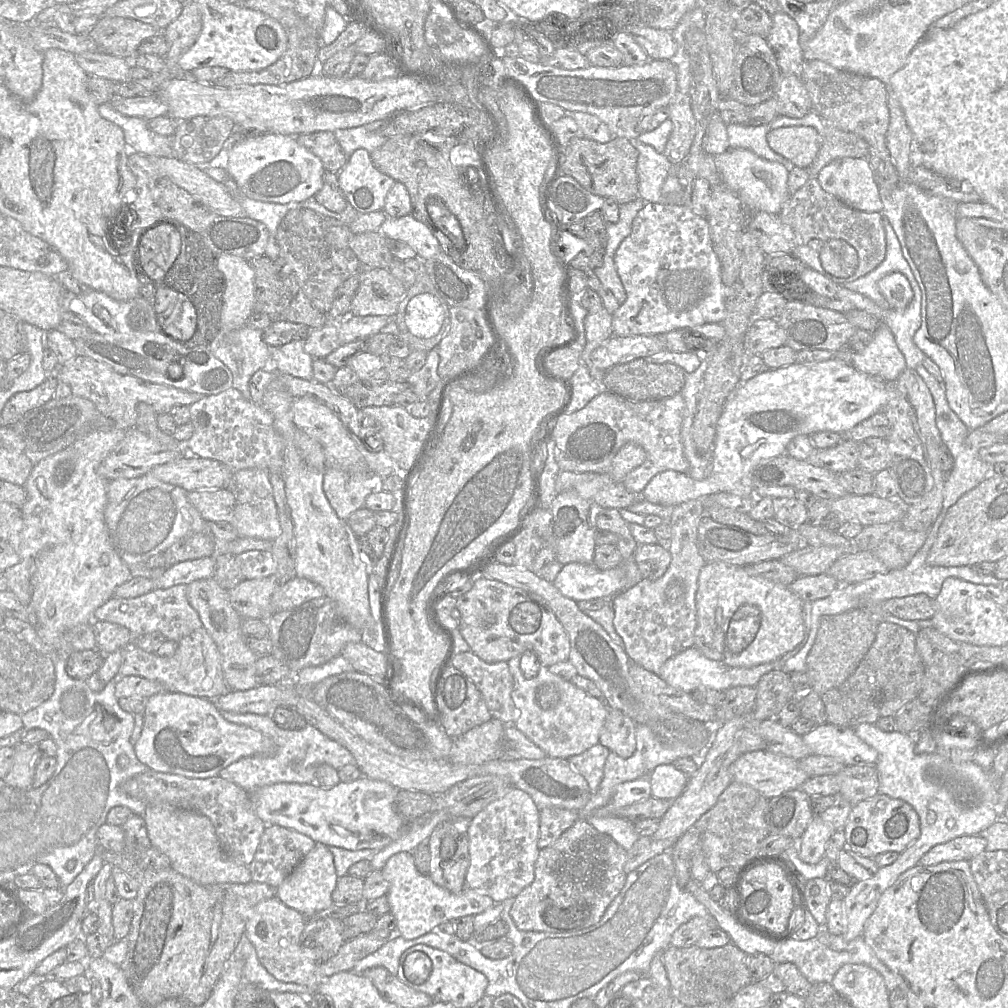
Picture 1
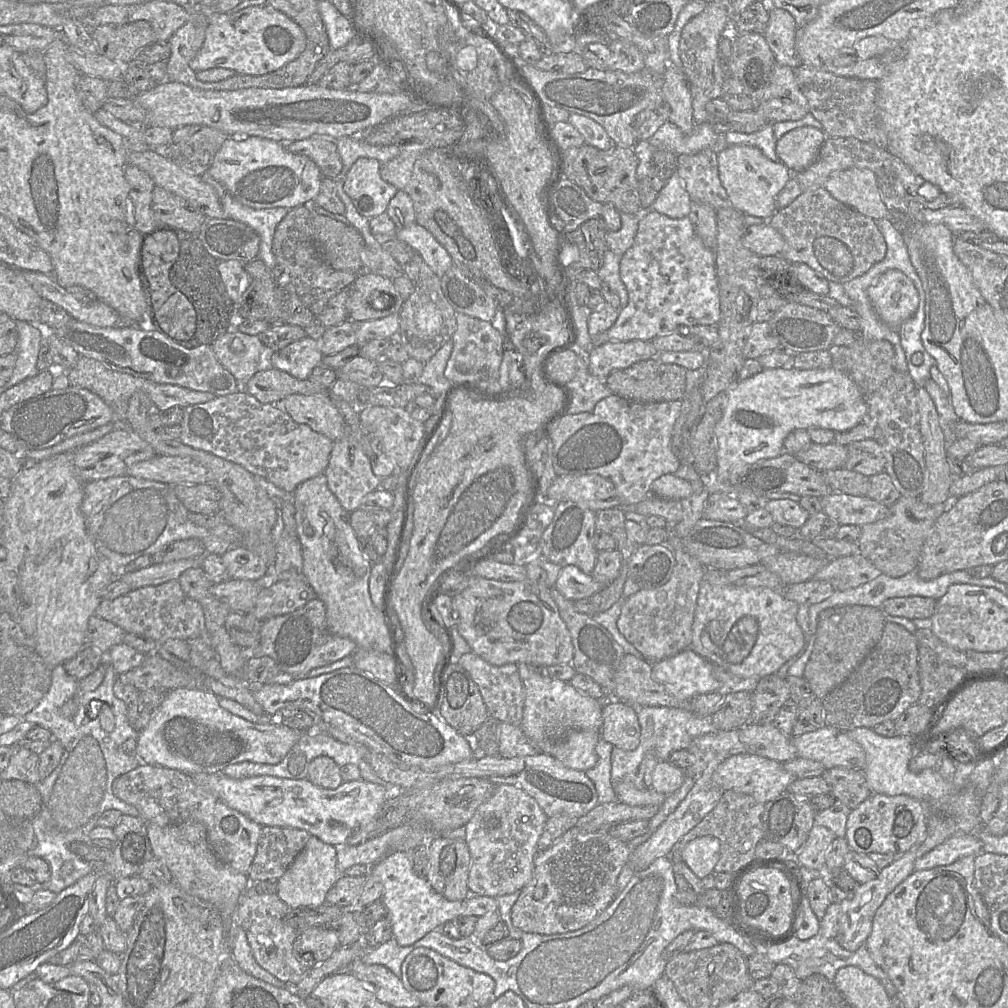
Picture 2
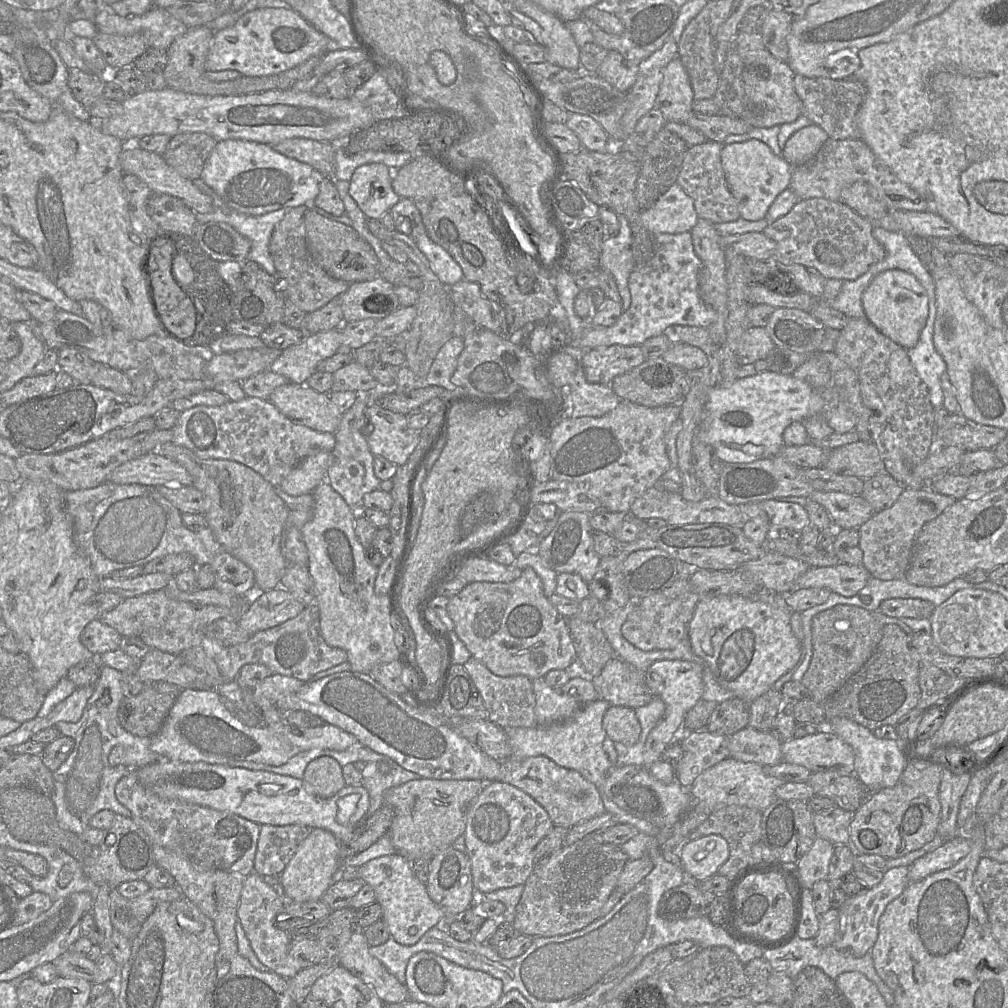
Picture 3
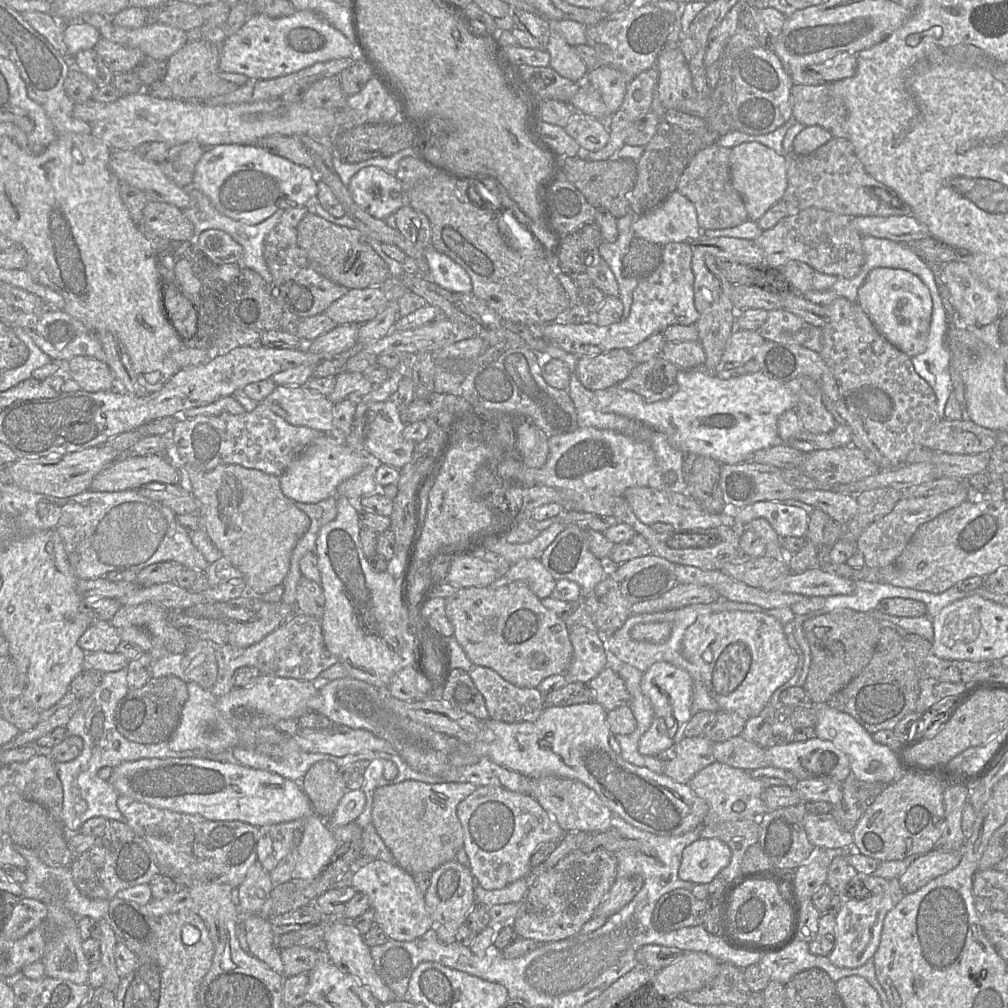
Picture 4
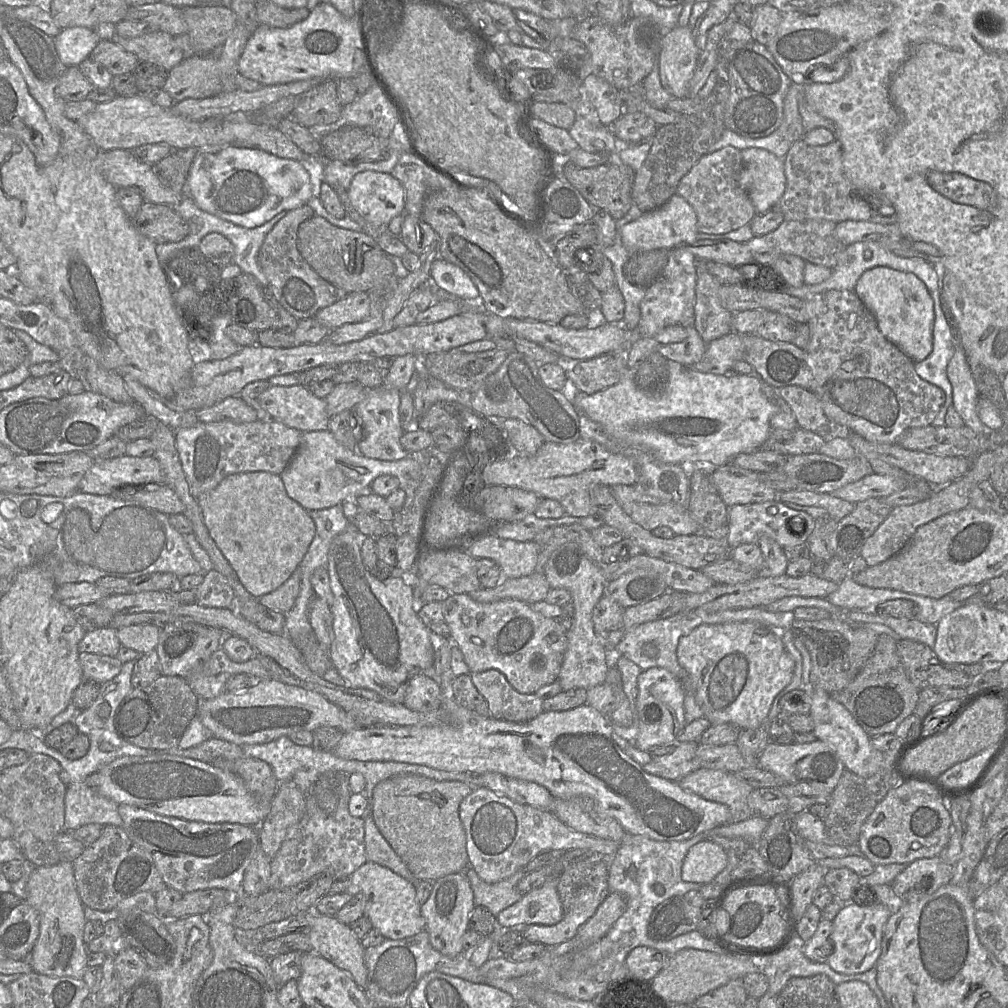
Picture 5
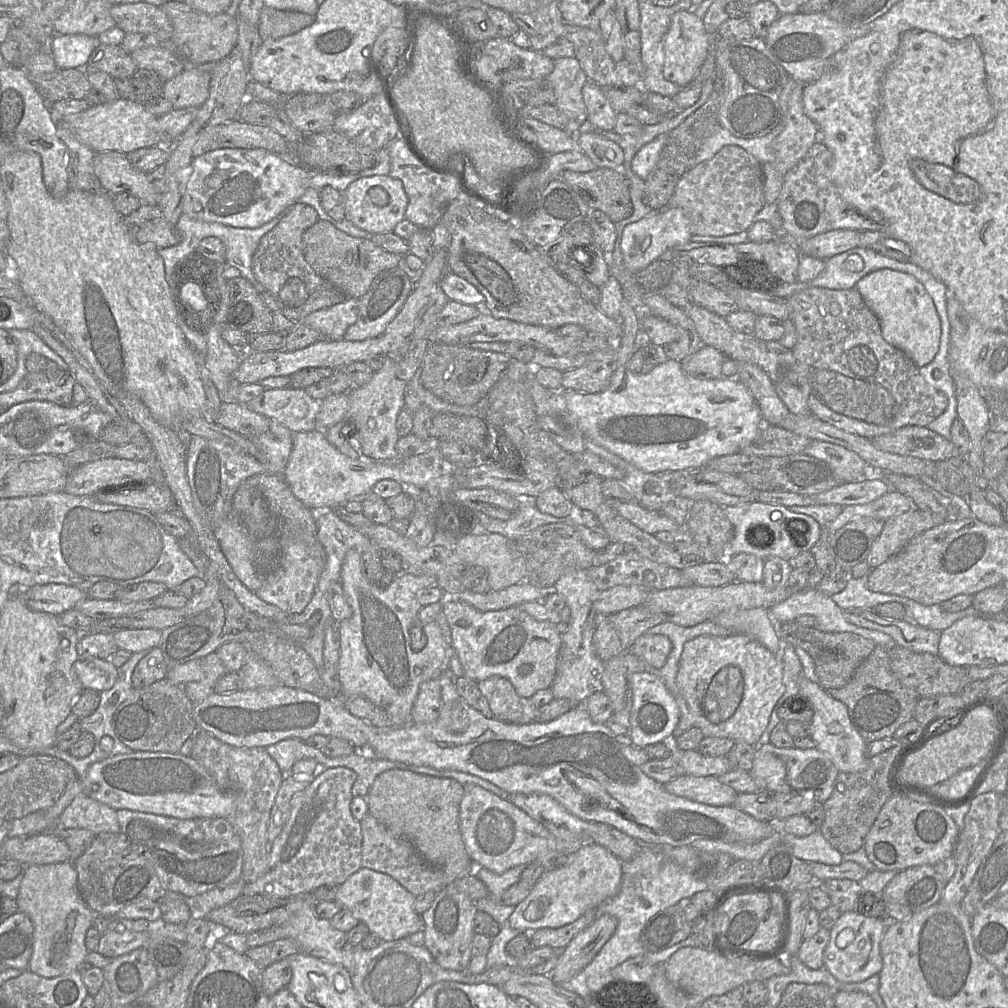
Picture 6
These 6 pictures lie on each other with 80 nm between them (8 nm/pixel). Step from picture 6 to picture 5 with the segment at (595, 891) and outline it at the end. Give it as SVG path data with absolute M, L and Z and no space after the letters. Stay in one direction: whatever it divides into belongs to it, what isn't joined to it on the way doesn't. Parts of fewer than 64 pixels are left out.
M555 876L502 910L496 916L496 921L499 927L522 932L523 926L554 925L562 918L563 908L557 892Z

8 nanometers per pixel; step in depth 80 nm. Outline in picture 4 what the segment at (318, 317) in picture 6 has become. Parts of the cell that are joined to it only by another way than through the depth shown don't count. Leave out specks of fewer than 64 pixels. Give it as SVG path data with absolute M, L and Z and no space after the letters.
M370 286L363 289L349 289L344 296L334 301L323 313L333 320L337 326L349 323L361 325L372 320L386 309L386 296L379 292L383 291L383 288L384 286Z

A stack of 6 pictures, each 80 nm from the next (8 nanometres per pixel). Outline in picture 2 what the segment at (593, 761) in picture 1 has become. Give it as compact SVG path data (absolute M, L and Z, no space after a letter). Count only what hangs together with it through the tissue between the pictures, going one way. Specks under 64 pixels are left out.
M600 738L595 751L598 756L596 765L585 771L586 776L593 782L600 804L618 801L611 781L611 752L613 745Z

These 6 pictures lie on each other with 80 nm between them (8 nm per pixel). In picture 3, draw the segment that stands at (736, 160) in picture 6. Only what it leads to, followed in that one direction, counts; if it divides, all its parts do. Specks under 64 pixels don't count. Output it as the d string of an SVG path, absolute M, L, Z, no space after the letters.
M706 141L690 147L684 157L677 183L693 199L697 215L713 224L733 222L740 218L738 203L731 193L721 164L723 144Z

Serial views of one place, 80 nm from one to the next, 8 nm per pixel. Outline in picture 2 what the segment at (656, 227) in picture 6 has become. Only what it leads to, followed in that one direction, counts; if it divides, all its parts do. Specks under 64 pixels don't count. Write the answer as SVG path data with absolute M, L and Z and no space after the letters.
M675 172L650 209L672 219L681 219L689 216L690 206L691 198L678 172Z

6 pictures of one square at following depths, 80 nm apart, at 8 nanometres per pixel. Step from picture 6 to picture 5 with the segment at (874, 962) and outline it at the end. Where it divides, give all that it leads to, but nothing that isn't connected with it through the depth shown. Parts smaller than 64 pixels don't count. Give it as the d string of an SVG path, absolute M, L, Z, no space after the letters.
M879 902L871 906L845 903L833 920L830 938L834 951L827 960L829 966L845 975L860 974L873 968L881 954L883 930L890 915L890 911Z

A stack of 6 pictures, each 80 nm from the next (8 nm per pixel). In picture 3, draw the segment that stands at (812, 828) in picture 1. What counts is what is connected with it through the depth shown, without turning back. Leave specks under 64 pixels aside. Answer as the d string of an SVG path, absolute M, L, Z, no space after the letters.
M816 837L811 849L796 863L795 867L802 894L804 889L812 890L816 882L827 880L833 851L833 843Z

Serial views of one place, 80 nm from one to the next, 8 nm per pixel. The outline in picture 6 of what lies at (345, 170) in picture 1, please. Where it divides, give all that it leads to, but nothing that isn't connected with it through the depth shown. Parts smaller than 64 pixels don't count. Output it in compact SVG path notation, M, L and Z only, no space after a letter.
M389 175L362 177L352 182L342 193L345 218L370 234L393 232L394 227L405 219L408 197L402 181L397 178Z

